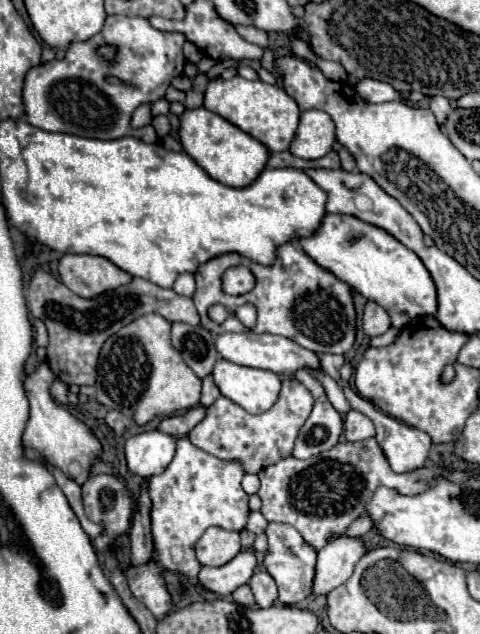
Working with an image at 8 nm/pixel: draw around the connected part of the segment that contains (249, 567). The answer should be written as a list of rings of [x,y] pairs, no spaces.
[[[243,550],[225,566],[219,568],[203,566],[197,578],[205,590],[215,592],[219,596],[229,596],[235,588],[249,582],[249,578],[255,572],[255,566],[257,566],[255,554],[251,550]]]

